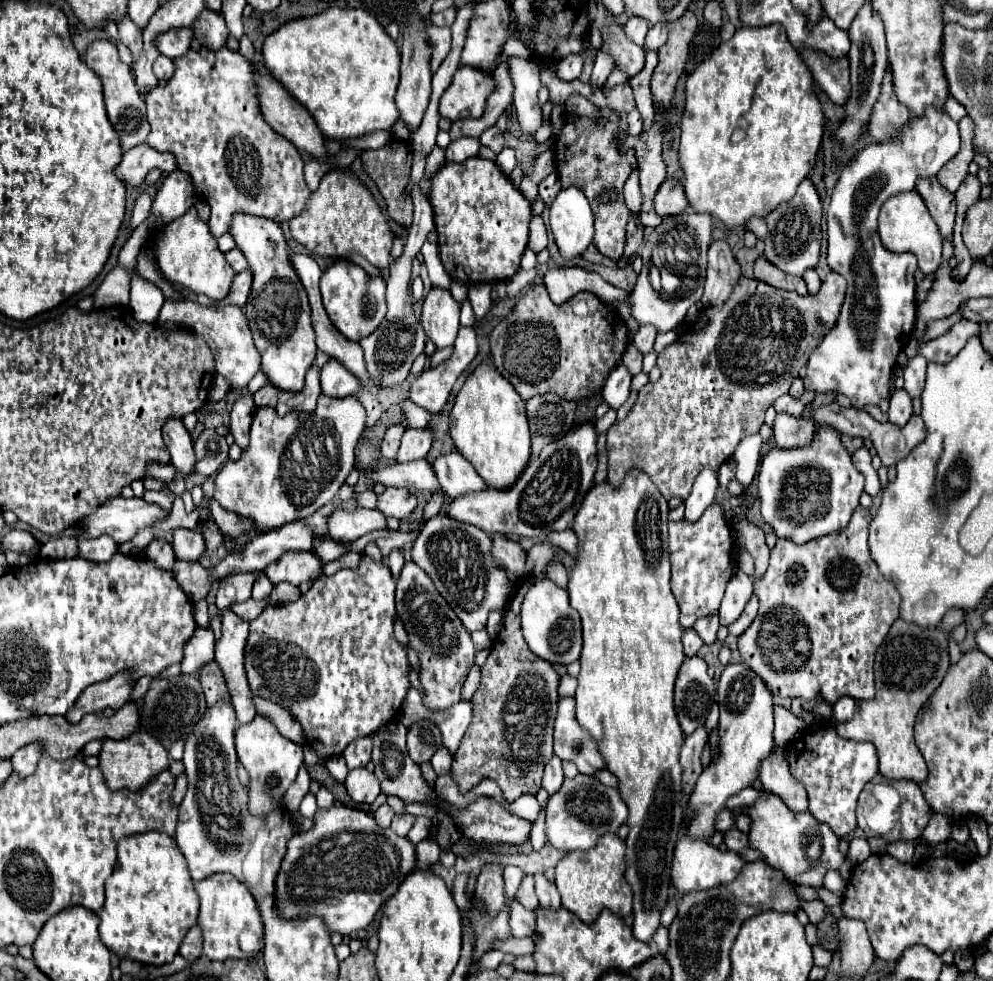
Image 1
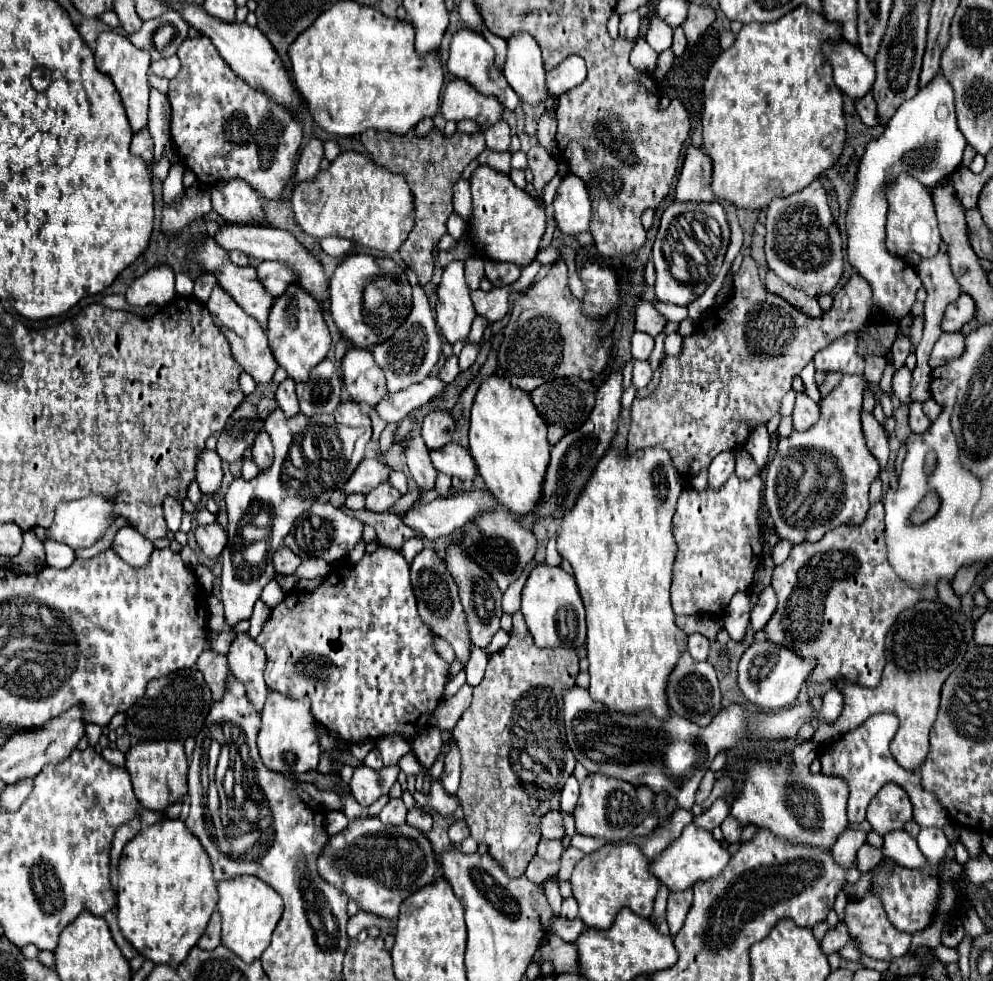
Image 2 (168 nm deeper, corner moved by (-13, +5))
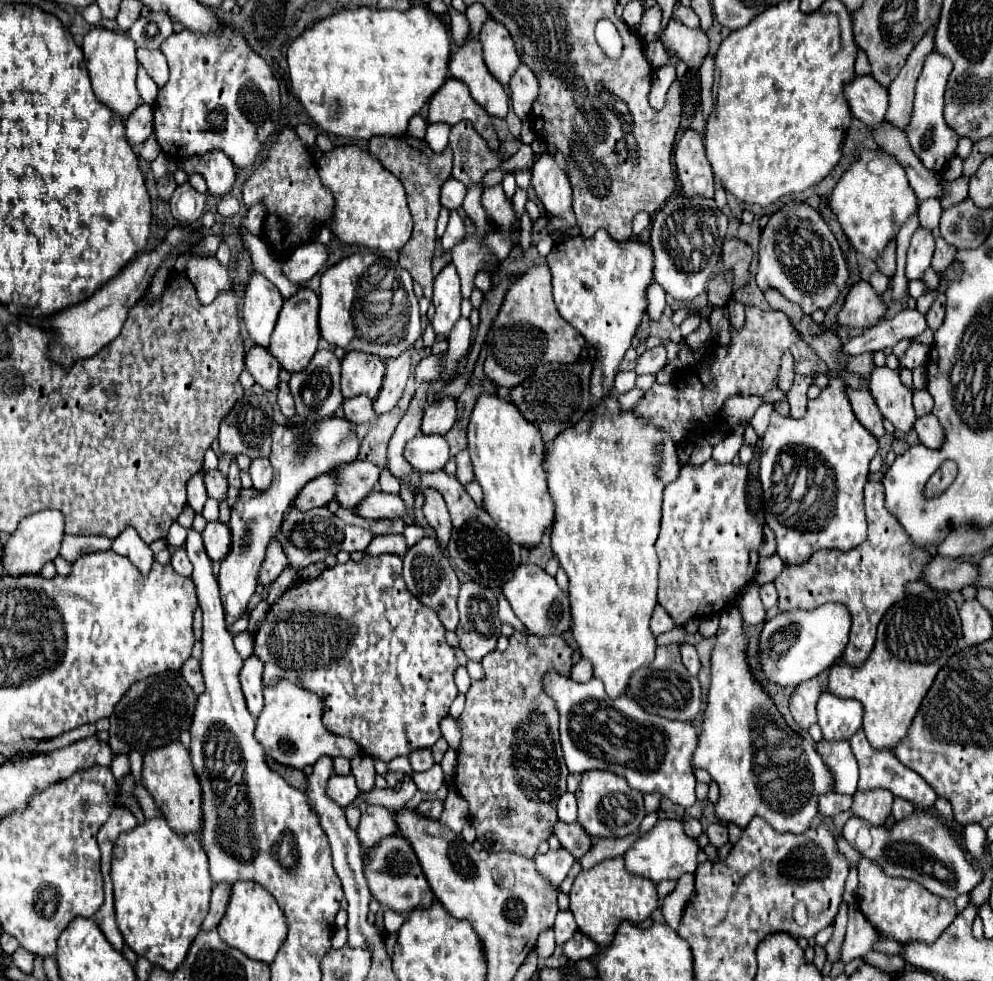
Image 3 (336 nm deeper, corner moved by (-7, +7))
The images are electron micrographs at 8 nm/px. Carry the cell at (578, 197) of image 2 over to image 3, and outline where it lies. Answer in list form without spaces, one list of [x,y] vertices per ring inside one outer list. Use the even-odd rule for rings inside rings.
[[[539,154],[531,168],[531,186],[551,216],[571,210],[571,184],[551,154]]]

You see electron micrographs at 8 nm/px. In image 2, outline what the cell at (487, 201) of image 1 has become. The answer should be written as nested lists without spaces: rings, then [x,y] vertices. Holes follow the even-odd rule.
[[[477,166],[469,182],[473,194],[473,214],[467,222],[467,238],[473,254],[493,262],[511,262],[519,268],[531,264],[545,234],[545,210],[537,206],[529,192],[517,188],[509,174],[497,172],[491,166]]]

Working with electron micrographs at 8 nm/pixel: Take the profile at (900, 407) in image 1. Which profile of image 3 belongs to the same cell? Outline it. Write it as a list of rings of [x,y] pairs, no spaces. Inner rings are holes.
[[[933,414],[919,418],[915,424],[915,432],[919,434],[921,444],[927,448],[935,450],[935,448],[941,448],[941,444],[945,442],[945,430],[939,424],[937,416],[933,416]]]

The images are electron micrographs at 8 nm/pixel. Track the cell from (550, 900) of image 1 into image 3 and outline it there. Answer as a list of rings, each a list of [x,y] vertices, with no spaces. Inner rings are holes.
[[[561,910],[561,912],[557,914],[557,918],[555,918],[553,930],[555,930],[557,944],[563,946],[579,928],[577,928],[577,924],[575,924],[575,920],[573,920],[573,914],[571,914],[569,910]]]

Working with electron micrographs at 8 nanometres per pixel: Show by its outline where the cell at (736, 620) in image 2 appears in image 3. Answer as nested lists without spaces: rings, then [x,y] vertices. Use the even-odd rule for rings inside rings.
[[[735,606],[721,612],[721,624],[715,634],[715,646],[711,652],[711,684],[707,692],[707,706],[703,712],[701,732],[691,756],[693,768],[705,768],[719,786],[719,800],[715,804],[715,816],[721,822],[733,822],[739,828],[747,828],[753,816],[765,818],[777,832],[801,834],[809,828],[817,816],[817,794],[831,792],[831,772],[825,768],[821,756],[813,744],[787,726],[781,712],[773,704],[767,690],[753,676],[747,662],[747,636],[743,632],[743,620]]]

